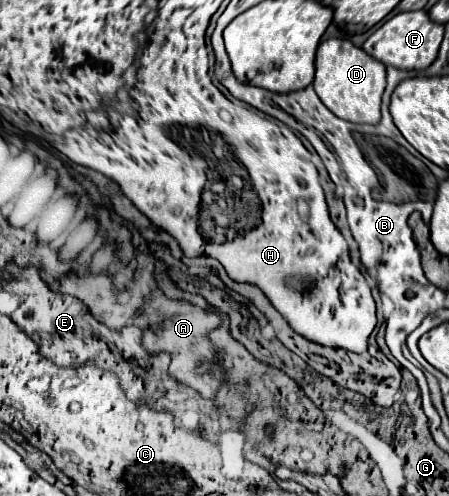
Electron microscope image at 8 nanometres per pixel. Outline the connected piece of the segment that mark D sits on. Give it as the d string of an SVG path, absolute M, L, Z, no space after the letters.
M325 39L317 47L313 89L321 103L337 117L351 123L379 123L381 119L381 95L385 89L385 65L371 59L361 47L355 47L349 39Z

